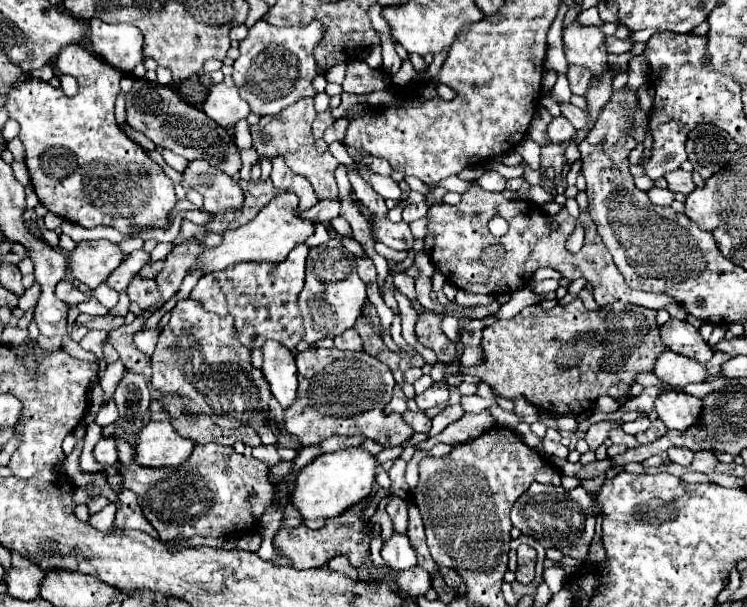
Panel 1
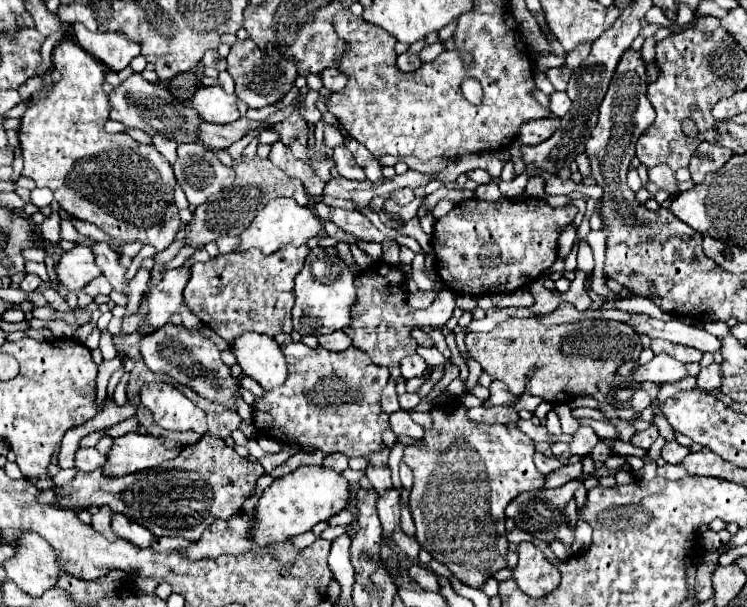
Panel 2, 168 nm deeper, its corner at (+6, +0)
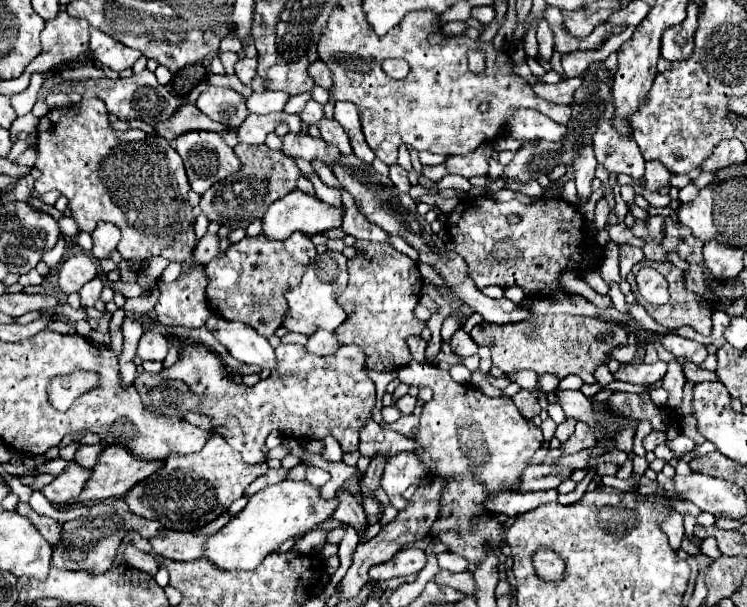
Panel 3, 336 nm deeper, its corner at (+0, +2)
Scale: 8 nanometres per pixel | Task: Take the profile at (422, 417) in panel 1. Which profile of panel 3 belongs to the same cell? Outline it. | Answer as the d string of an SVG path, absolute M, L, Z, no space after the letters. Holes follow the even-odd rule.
M409 414L409 416L401 416L397 422L387 424L387 426L389 426L391 430L395 430L395 432L399 432L399 434L407 436L407 438L411 438L411 436L417 432L419 418L417 418L417 416L413 416L413 414Z

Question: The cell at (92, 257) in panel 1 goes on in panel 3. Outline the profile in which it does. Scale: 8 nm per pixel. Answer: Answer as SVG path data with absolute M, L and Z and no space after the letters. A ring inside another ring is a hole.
M79 252L63 260L57 272L57 284L65 294L71 294L71 292L79 292L85 282L97 276L99 276L99 266L95 258L87 256L85 252Z

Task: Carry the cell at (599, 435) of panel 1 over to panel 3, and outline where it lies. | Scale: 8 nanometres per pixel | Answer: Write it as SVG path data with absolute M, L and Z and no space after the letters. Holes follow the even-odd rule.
M579 422L579 424L575 426L575 432L571 434L571 438L567 440L567 444L561 444L561 450L563 450L565 454L575 454L575 452L579 452L579 450L583 450L583 448L595 446L597 442L599 442L599 438L597 438L595 428L591 428L591 426L587 426L587 424Z

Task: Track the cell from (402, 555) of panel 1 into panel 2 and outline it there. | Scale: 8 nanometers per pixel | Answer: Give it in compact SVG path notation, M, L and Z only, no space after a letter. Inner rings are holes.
M391 486L383 496L379 496L377 500L377 512L383 524L383 530L391 536L395 526L399 524L399 516L401 516L401 506L399 506L399 490L395 486Z

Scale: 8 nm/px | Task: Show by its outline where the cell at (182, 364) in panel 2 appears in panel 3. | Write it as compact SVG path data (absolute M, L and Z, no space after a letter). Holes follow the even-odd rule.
M153 330L143 332L143 336L139 340L139 348L137 348L137 356L141 360L163 362L167 352L169 352L169 338L167 336L163 336L159 332L153 332Z

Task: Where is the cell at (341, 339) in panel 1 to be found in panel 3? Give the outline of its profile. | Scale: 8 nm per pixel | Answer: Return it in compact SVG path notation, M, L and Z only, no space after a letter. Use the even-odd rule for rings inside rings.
M317 330L305 348L309 348L309 352L313 354L319 354L319 356L325 356L325 354L331 354L331 352L337 352L339 348L339 340L337 340L337 334L335 332L325 332L325 330Z

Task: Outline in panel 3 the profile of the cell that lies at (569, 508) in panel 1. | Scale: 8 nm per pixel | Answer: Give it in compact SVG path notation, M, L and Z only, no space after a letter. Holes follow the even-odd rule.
M543 490L543 492L501 492L497 496L493 496L485 508L489 512L497 512L497 514L507 514L511 518L529 512L545 502L555 502L559 496L557 490Z

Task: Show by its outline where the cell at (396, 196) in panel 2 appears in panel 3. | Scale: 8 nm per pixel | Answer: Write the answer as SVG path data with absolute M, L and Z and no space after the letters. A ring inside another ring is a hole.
M393 164L391 172L389 172L389 178L391 178L391 182L397 186L397 190L401 194L409 194L411 184L409 184L409 178L407 178L407 170L403 170L399 164Z

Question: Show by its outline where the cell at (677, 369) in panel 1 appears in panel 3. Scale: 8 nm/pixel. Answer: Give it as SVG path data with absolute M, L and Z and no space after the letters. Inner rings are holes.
M653 362L653 364L627 364L621 366L613 376L615 380L623 380L623 382L631 382L631 384L655 384L663 378L663 374L667 372L667 362Z

